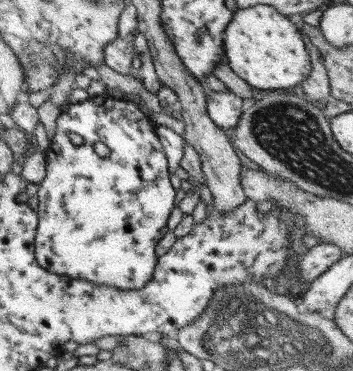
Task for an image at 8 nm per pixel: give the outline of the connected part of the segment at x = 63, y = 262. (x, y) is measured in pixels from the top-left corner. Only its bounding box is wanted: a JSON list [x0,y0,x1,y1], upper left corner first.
[34,95,176,290]

